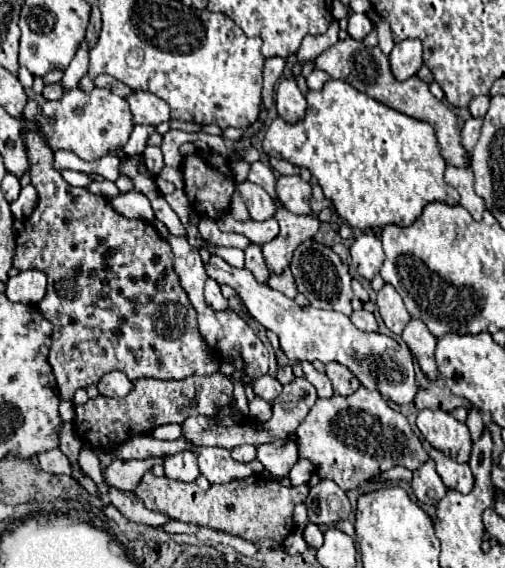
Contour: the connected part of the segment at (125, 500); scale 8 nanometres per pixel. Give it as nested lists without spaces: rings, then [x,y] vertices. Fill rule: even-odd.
[[[111,487],[109,497],[111,497],[111,503],[133,523],[141,523],[141,525],[149,525],[149,527],[163,527],[165,523],[171,521],[169,515],[147,509],[143,505],[143,501],[135,497],[135,493],[127,493],[127,491],[119,491],[119,489]]]

